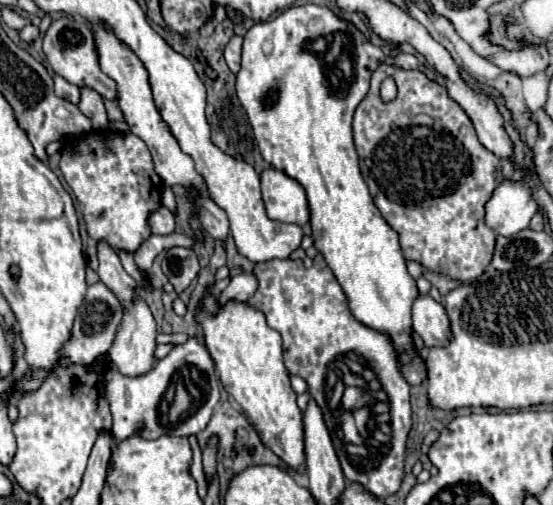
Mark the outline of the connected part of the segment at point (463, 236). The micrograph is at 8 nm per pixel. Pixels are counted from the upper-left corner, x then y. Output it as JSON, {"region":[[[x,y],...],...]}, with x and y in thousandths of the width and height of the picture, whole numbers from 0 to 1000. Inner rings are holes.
{"region":[[[687,127],[673,147],[669,182],[640,222],[640,285],[676,404],[705,451],[723,467],[734,515],[752,515],[770,535],[807,543],[828,558],[864,554],[886,527],[897,487],[897,463],[875,444],[875,404],[911,352],[904,317],[868,285],[850,234],[810,194],[807,174],[770,154],[759,139],[723,139]],[[698,150],[712,150],[720,166],[720,190],[702,206],[684,190],[687,162]]]}

